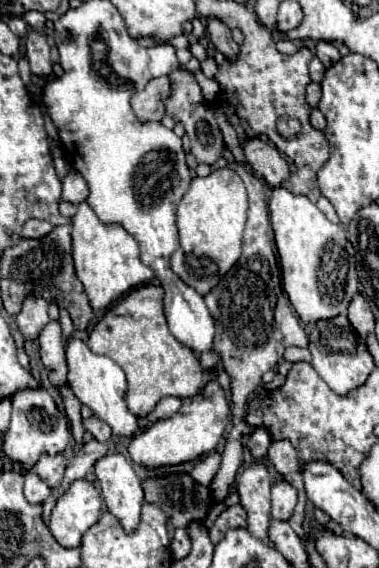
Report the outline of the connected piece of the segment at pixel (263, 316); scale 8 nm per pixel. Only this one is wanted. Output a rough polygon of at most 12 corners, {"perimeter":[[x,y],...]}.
{"perimeter":[[263,184],[243,254],[205,294],[231,376],[233,430],[211,482],[221,502],[243,458],[249,396],[289,346],[307,348],[281,288]]}

